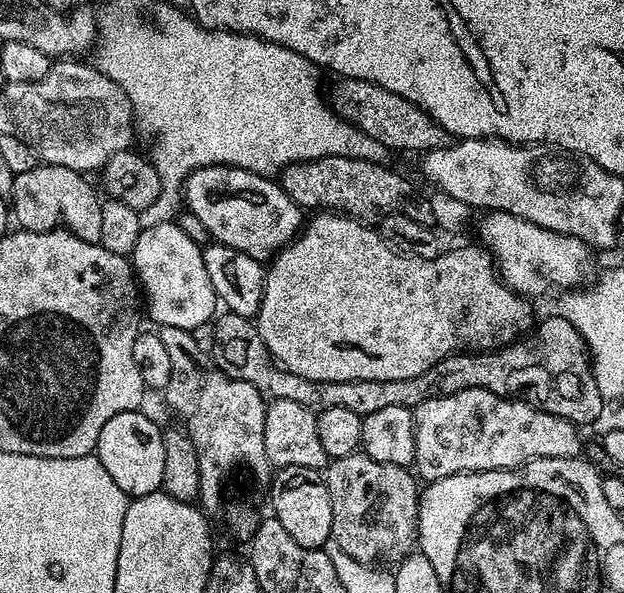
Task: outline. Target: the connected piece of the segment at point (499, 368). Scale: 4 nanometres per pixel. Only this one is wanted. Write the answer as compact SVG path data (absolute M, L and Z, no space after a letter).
M222 311L212 321L212 328L211 359L219 370L223 370L223 374L251 382L251 386L267 392L269 388L268 395L274 400L294 400L314 410L343 406L347 410L355 410L355 414L364 418L387 406L416 410L432 396L459 394L459 390L476 388L496 396L520 398L534 408L541 408L578 426L592 425L605 408L597 377L593 374L590 349L579 330L575 330L575 326L571 326L571 322L560 314L547 317L541 329L539 324L528 338L488 352L463 352L448 356L415 378L351 382L315 382L286 372L270 356L263 338L257 333L256 323L248 316Z

